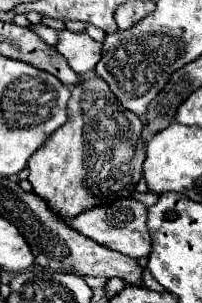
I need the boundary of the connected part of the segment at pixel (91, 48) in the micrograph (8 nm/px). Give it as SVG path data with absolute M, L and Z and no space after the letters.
M61 30L57 52L63 54L67 64L77 74L87 74L97 66L101 58L101 44L95 42L87 34L75 34L69 30Z

